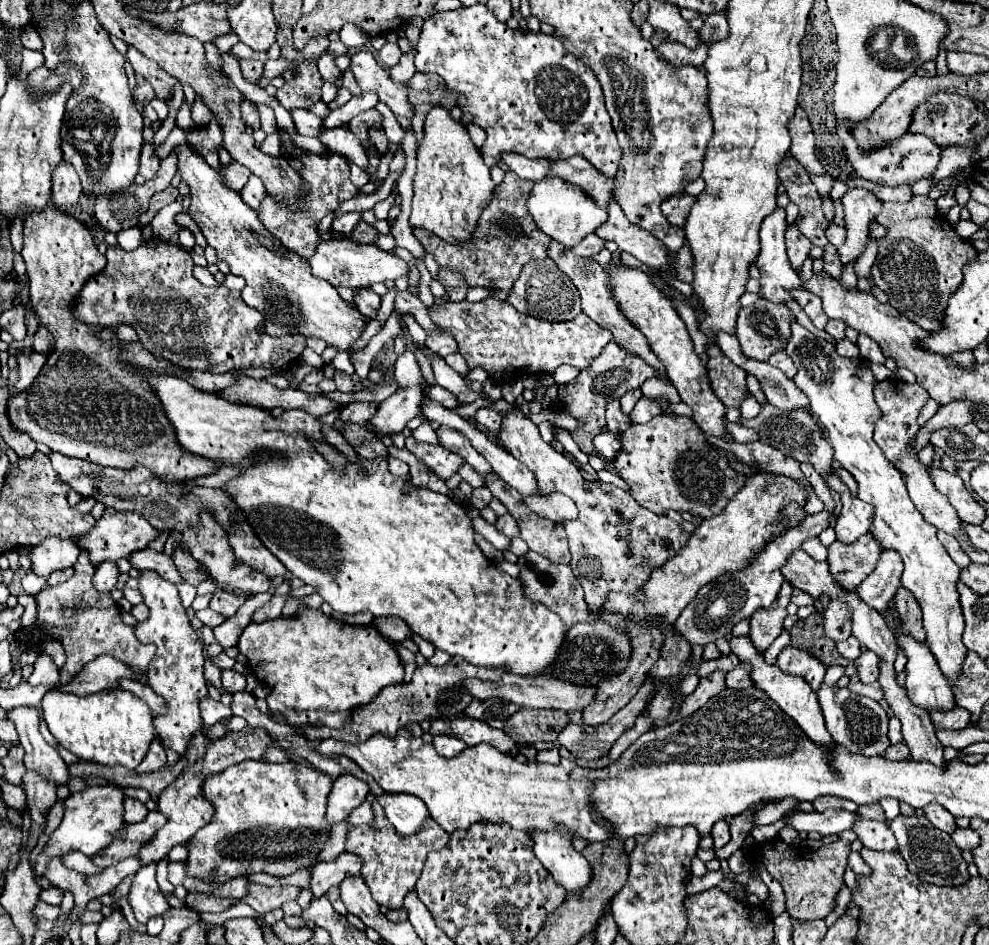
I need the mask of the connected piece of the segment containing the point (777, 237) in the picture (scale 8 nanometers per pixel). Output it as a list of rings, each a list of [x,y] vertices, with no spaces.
[[[777,206],[775,212],[763,220],[759,232],[761,250],[755,264],[761,270],[761,296],[771,302],[791,300],[789,290],[801,286],[799,274],[789,266],[789,258],[785,254],[785,228],[785,210]]]

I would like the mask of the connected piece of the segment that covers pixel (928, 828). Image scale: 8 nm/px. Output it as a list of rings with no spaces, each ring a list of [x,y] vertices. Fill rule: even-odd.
[[[899,814],[895,820],[889,822],[889,828],[893,830],[899,854],[907,862],[907,868],[911,874],[915,874],[921,882],[943,886],[943,884],[961,884],[969,880],[967,862],[961,856],[961,850],[953,844],[951,836],[947,832],[941,832],[931,826],[931,822],[925,816],[903,816]]]

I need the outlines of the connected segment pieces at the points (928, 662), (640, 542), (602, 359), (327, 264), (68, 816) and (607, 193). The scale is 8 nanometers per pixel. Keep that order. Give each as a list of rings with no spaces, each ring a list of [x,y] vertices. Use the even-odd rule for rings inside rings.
[[[887,608],[885,612],[881,612],[881,616],[885,618],[885,622],[887,622],[887,626],[889,626],[893,638],[897,640],[899,648],[901,648],[903,654],[907,656],[907,666],[905,666],[905,672],[907,672],[905,690],[907,690],[911,702],[917,704],[917,706],[921,706],[921,708],[931,708],[931,710],[951,710],[951,708],[955,706],[953,692],[951,692],[951,688],[949,688],[949,684],[947,684],[947,678],[941,674],[941,670],[939,670],[939,666],[937,666],[937,660],[935,660],[935,656],[931,654],[929,646],[927,646],[925,642],[915,640],[911,634],[907,634],[907,632],[903,630],[903,620],[901,620],[899,616],[895,618],[889,608]]]
[[[513,406],[511,412],[501,412],[501,416],[503,422],[499,438],[503,440],[505,448],[535,474],[541,494],[547,496],[555,490],[563,492],[573,498],[579,508],[579,518],[565,522],[565,532],[569,536],[573,574],[579,578],[585,590],[585,602],[593,612],[601,608],[605,594],[611,590],[625,594],[639,590],[639,586],[649,578],[651,570],[673,558],[691,538],[691,534],[687,534],[671,518],[657,516],[639,506],[629,492],[599,480],[583,480],[571,460],[559,454],[551,444],[543,442],[539,428],[519,406]]]
[[[611,340],[605,346],[605,352],[601,352],[597,358],[593,358],[589,370],[581,370],[579,376],[569,382],[569,386],[559,388],[559,406],[575,416],[577,420],[583,420],[585,426],[581,426],[573,438],[579,444],[583,452],[595,452],[593,448],[593,436],[599,434],[599,430],[605,426],[605,404],[609,398],[621,398],[627,390],[639,388],[647,378],[659,378],[657,370],[649,366],[641,356],[637,354],[627,354],[615,340]],[[569,398],[569,400],[567,400]]]
[[[321,240],[315,246],[315,254],[305,258],[305,262],[309,264],[313,276],[325,278],[327,282],[331,282],[333,286],[347,286],[347,288],[359,288],[359,286],[371,286],[375,282],[385,282],[385,280],[395,280],[401,274],[407,274],[407,264],[377,248],[377,246],[359,246],[353,244],[349,240],[341,242],[341,240]]]
[[[113,782],[103,784],[103,786],[87,786],[85,790],[71,794],[65,800],[65,816],[59,828],[49,838],[43,854],[37,856],[37,864],[35,864],[37,874],[43,874],[45,864],[51,856],[61,856],[61,854],[67,854],[69,850],[81,850],[83,854],[93,856],[99,850],[107,848],[113,840],[109,834],[113,830],[119,830],[123,824],[123,800],[125,800],[123,788]]]
[[[573,156],[569,160],[557,160],[547,176],[559,176],[565,178],[567,182],[575,182],[589,196],[593,196],[597,206],[601,206],[603,210],[607,210],[609,202],[615,198],[613,178],[601,174],[595,166],[589,166],[589,160],[581,156]]]

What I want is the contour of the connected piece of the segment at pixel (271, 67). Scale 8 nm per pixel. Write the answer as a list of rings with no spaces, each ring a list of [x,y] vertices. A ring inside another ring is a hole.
[[[277,58],[277,60],[267,60],[267,66],[265,66],[265,74],[263,74],[263,80],[261,80],[261,86],[267,86],[271,82],[271,78],[279,76],[281,72],[285,70],[291,70],[295,68],[295,64],[287,58]]]

